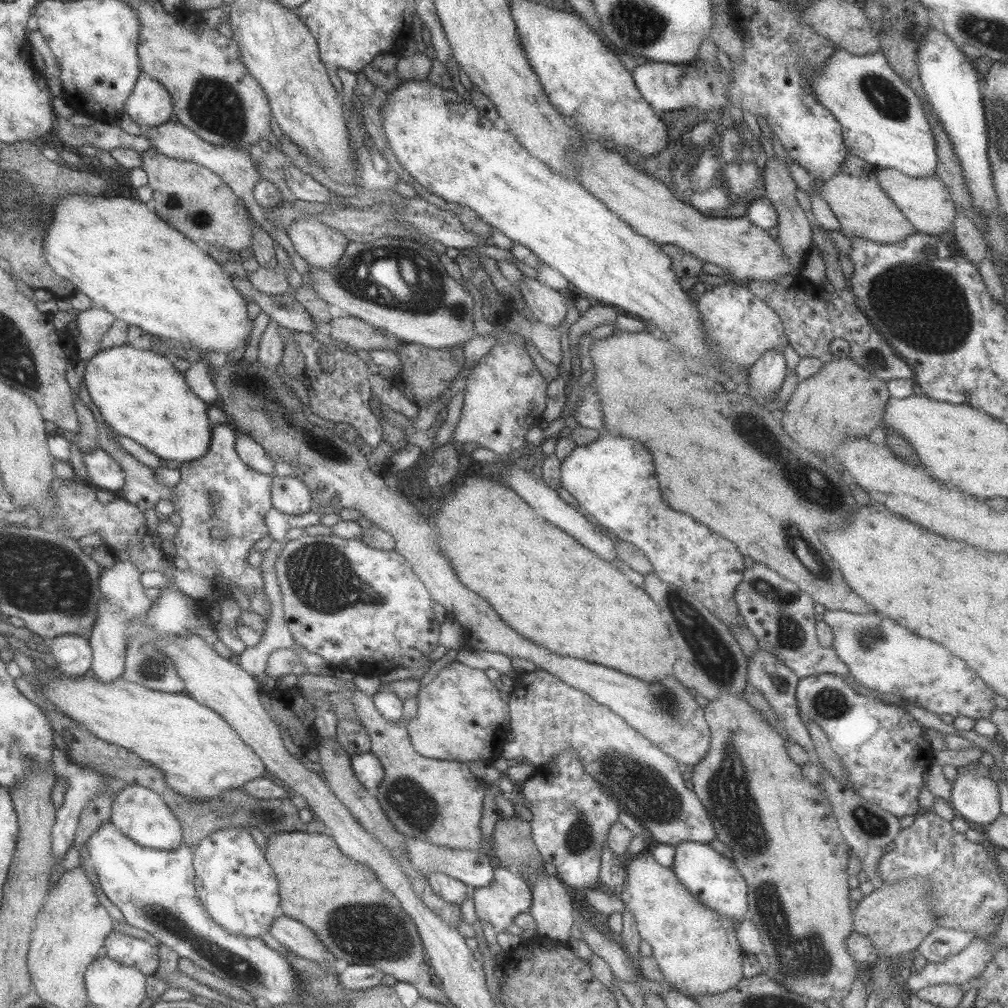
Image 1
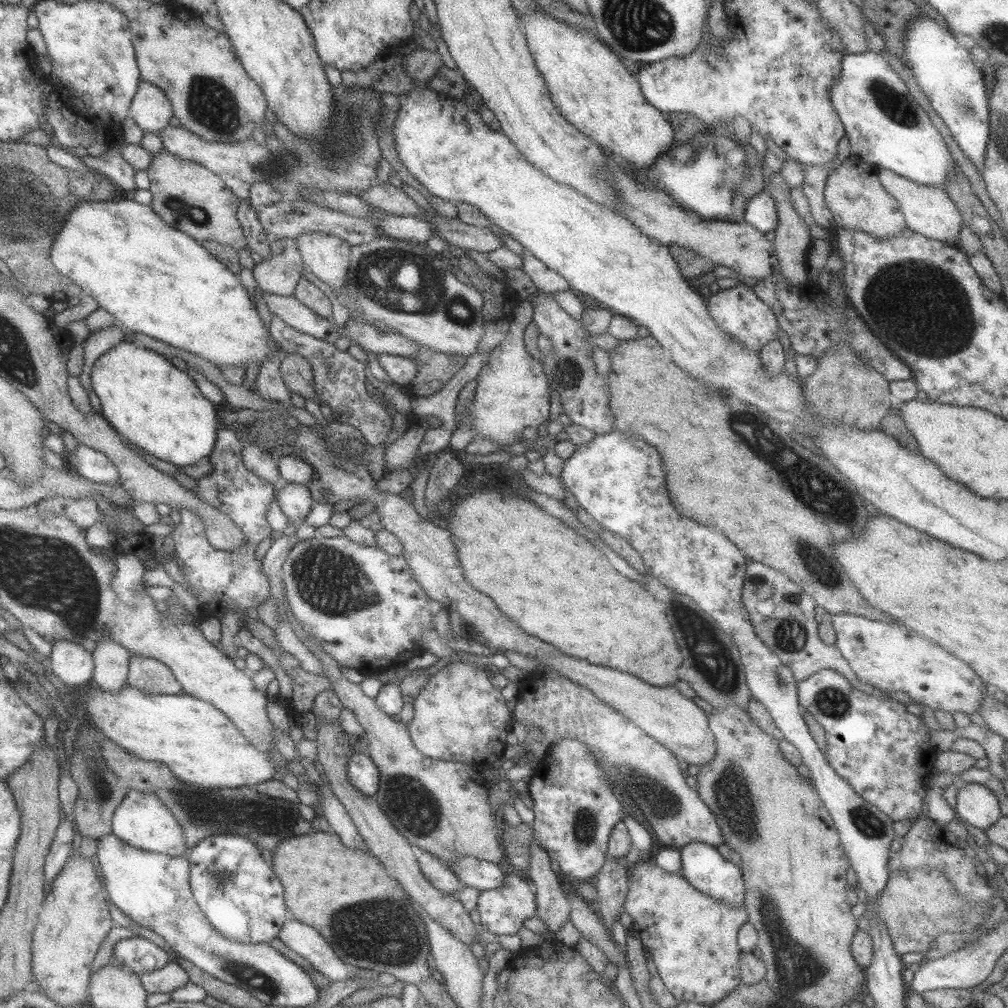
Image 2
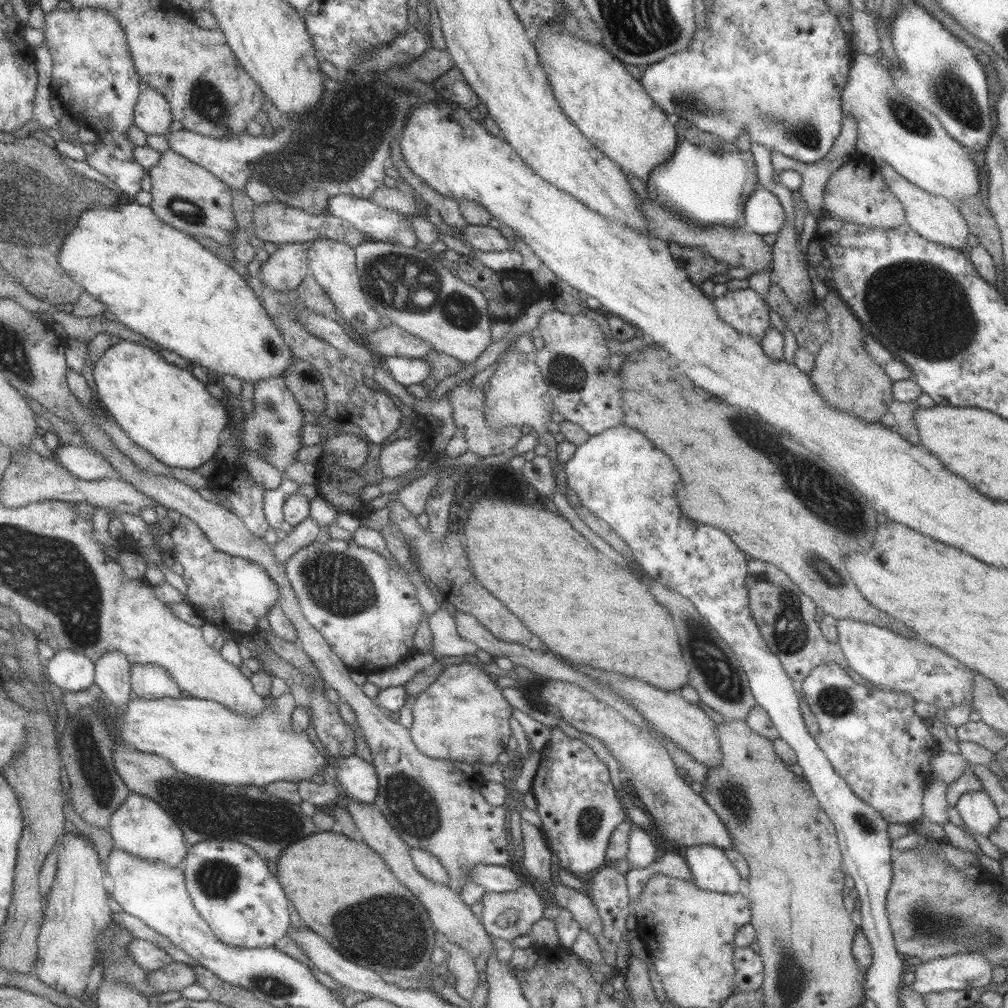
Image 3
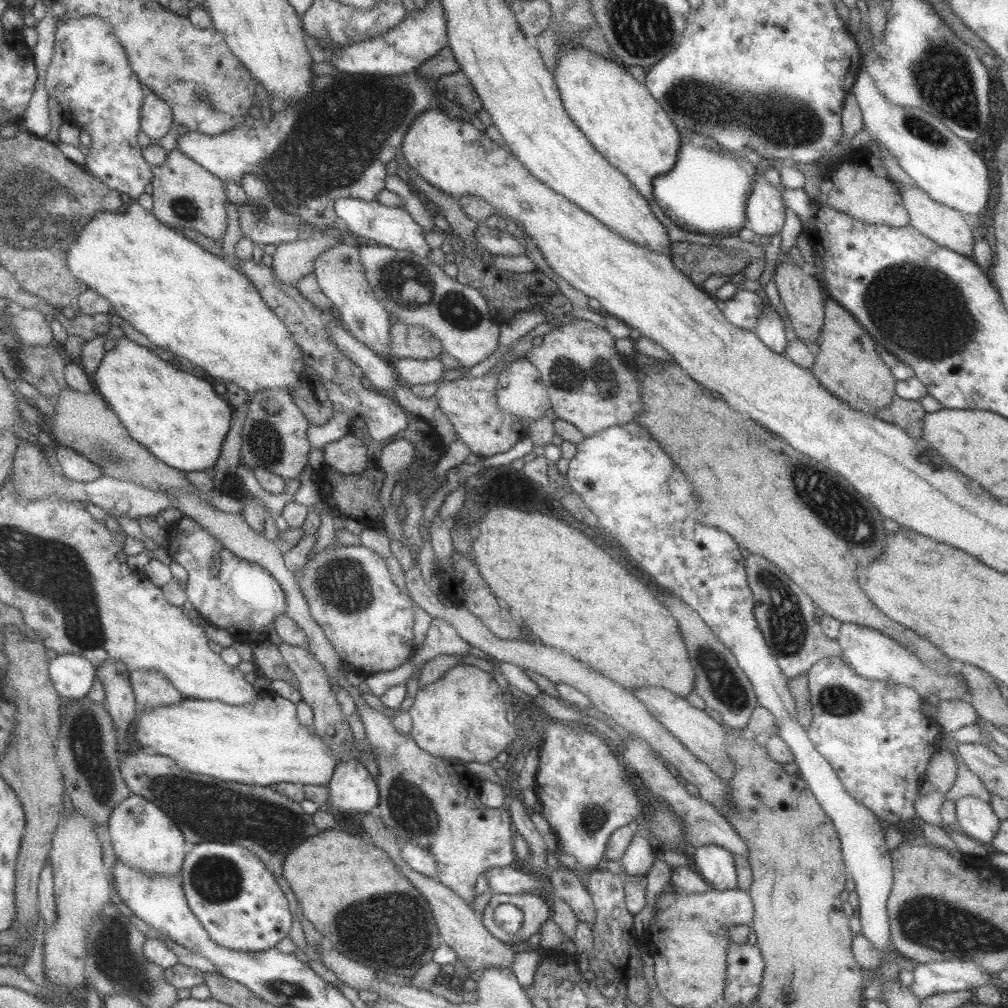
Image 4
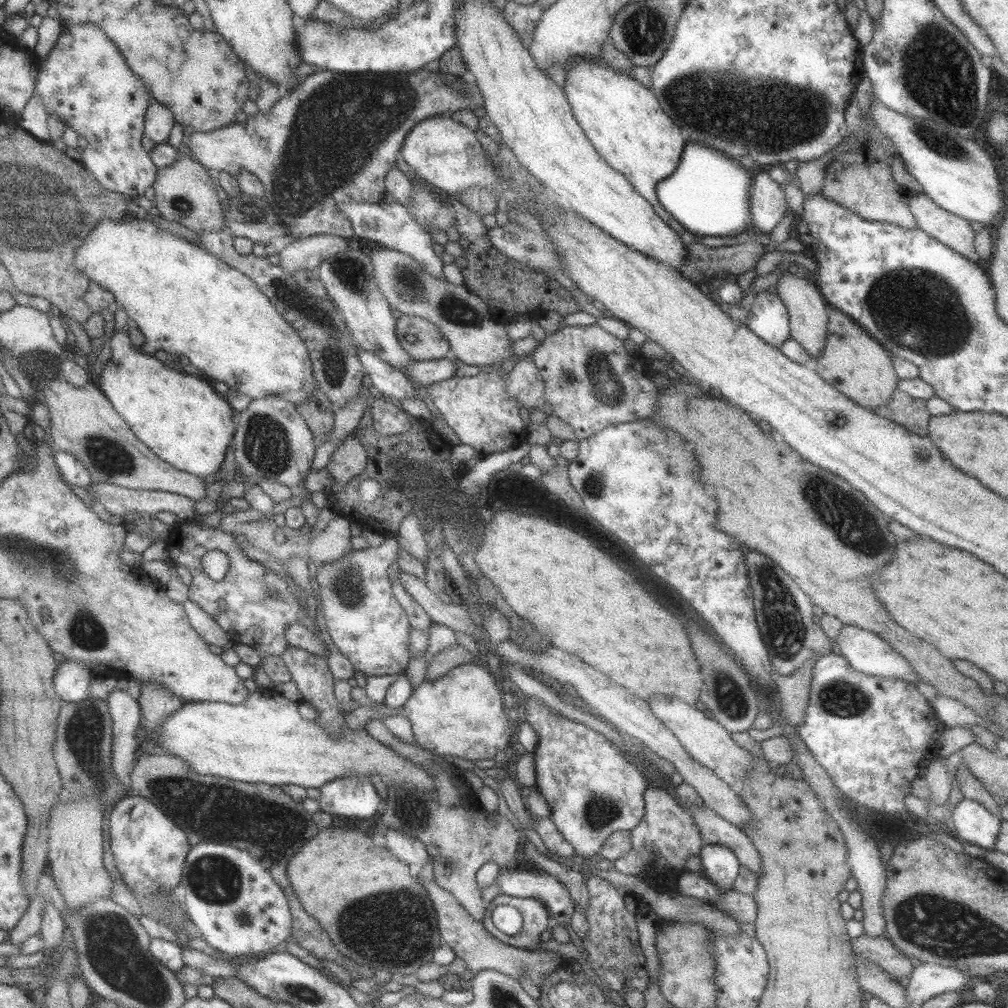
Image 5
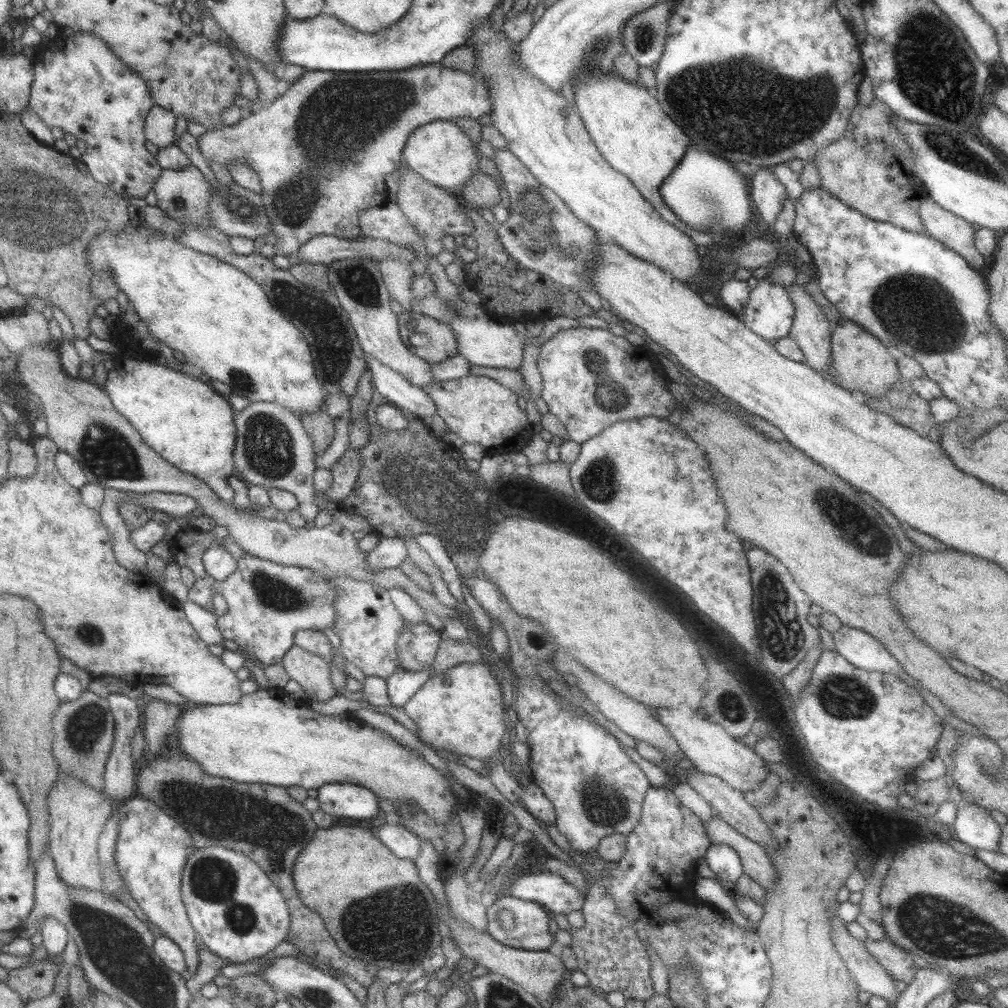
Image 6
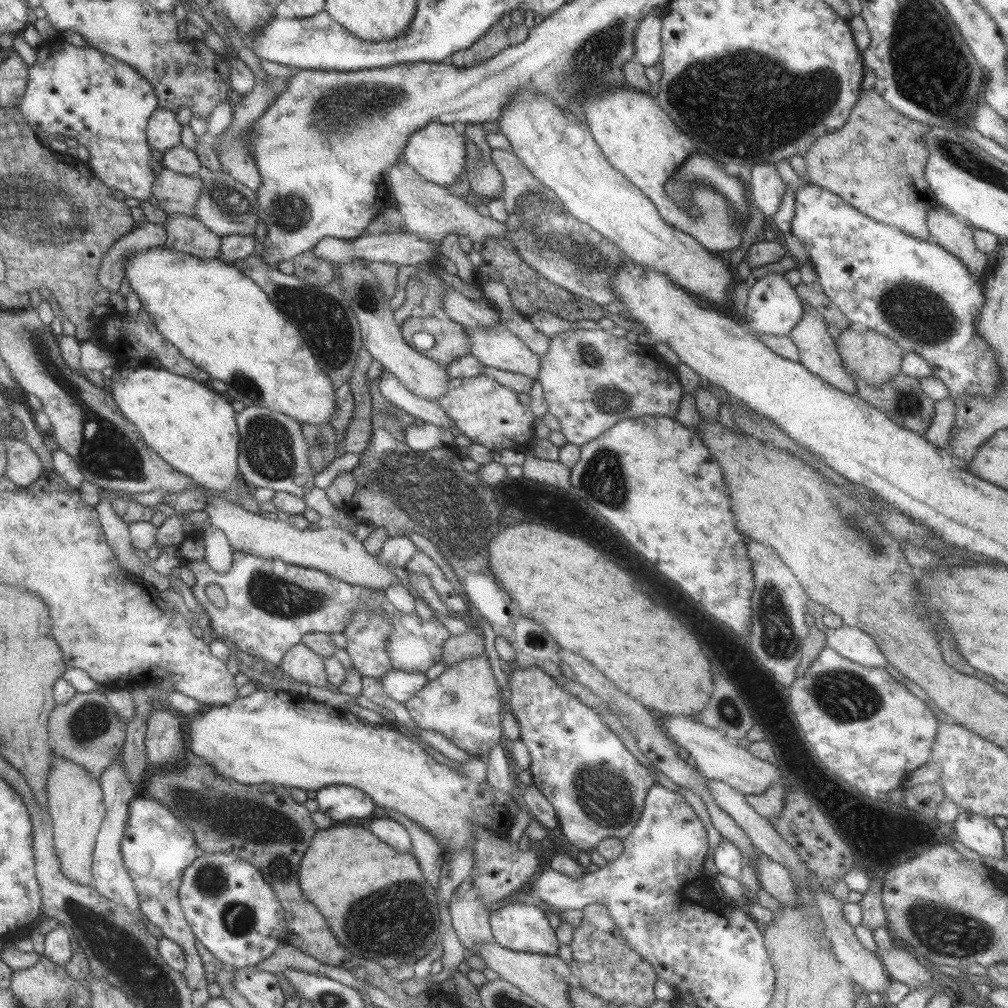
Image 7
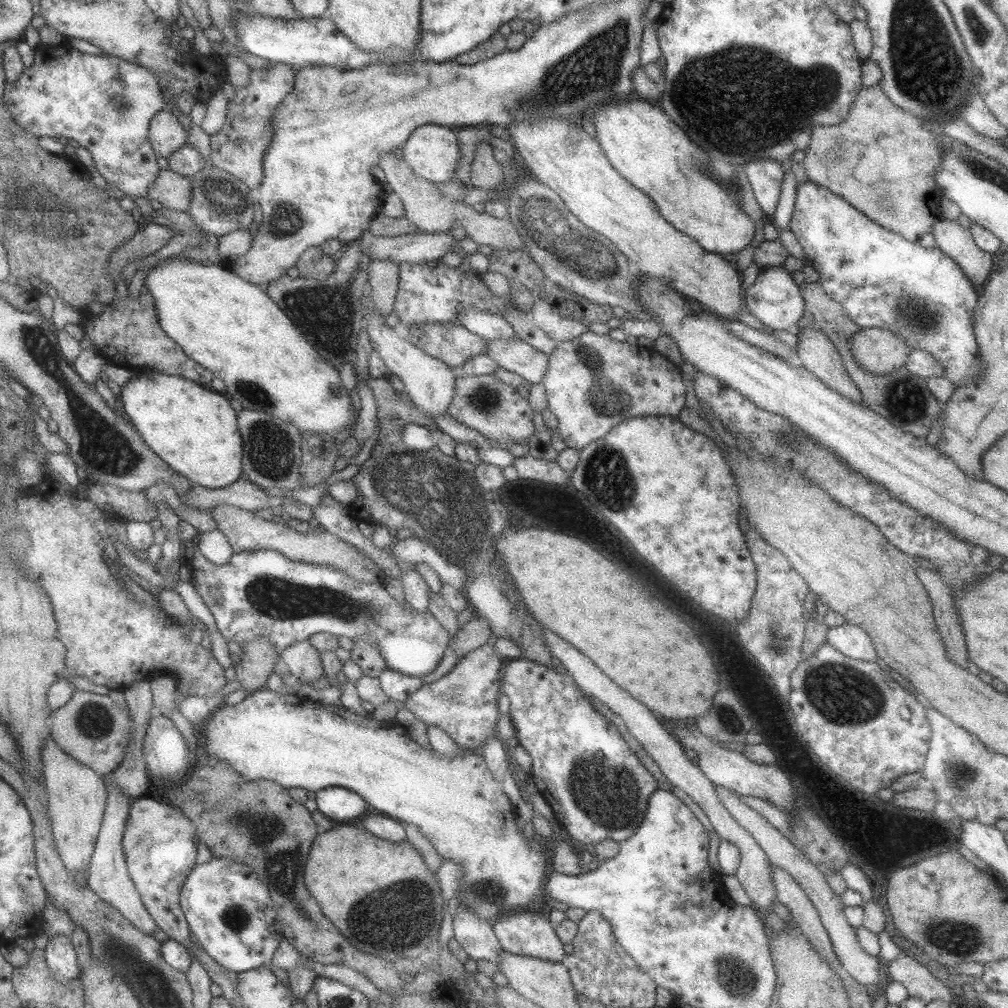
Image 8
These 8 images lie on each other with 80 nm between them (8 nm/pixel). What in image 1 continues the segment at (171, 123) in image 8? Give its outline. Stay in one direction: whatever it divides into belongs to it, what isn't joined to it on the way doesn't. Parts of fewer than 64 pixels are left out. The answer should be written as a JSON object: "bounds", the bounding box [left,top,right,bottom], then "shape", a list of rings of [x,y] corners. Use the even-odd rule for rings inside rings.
{"bounds":[125,71,172,128],"shape":[[[143,71],[138,74],[130,96],[125,100],[125,113],[142,128],[165,124],[172,115],[171,96],[158,80]]]}

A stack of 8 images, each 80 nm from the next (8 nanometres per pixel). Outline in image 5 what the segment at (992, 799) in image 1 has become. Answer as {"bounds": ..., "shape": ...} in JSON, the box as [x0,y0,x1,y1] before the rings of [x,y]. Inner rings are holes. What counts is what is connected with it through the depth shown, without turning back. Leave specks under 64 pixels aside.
{"bounds":[948,797,1000,849],"shape":[[[962,797],[950,812],[948,829],[958,840],[978,847],[993,849],[1000,829],[1000,821],[985,806]]]}

